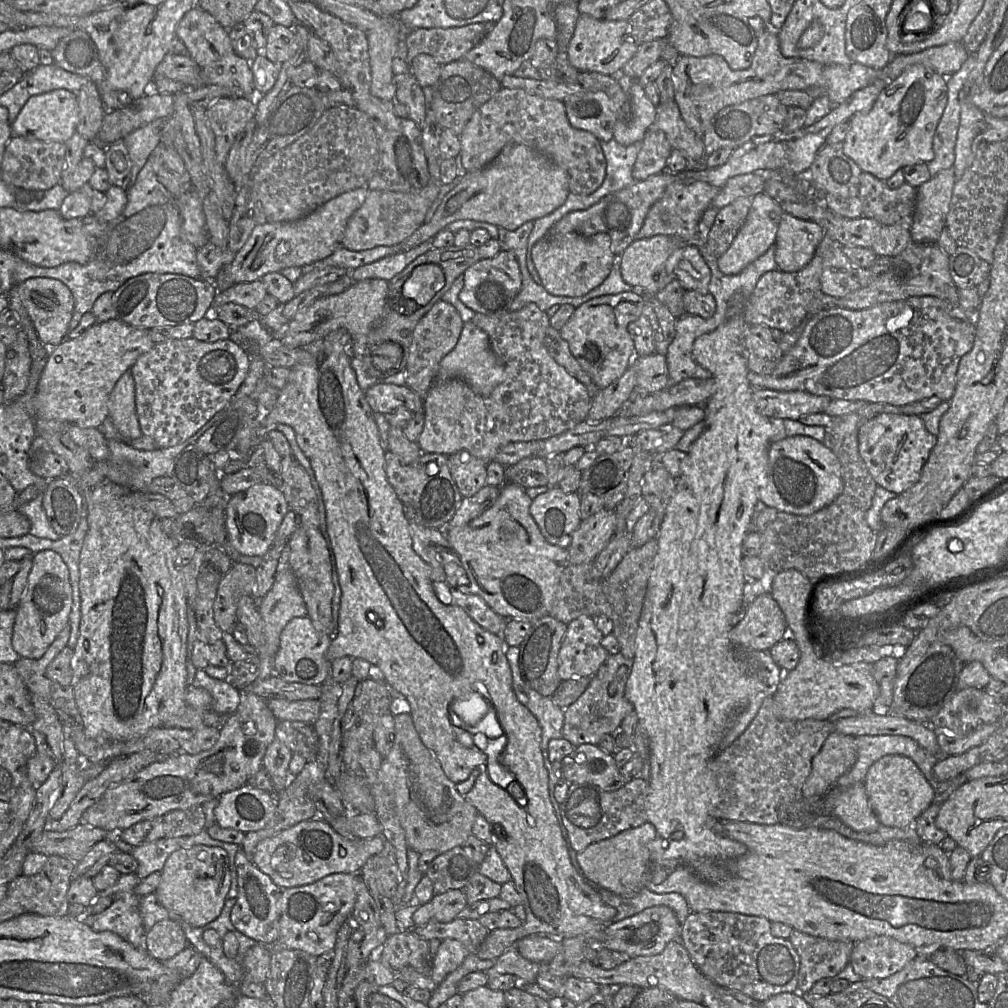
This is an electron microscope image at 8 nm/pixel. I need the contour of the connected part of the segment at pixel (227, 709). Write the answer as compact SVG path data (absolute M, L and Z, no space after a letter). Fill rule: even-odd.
M197 670L192 687L204 688L211 694L211 710L221 715L236 712L240 703L240 692L226 681L211 678L204 670Z

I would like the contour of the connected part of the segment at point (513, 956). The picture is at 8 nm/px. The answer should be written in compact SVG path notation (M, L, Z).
M515 945L509 947L496 961L494 966L485 971L489 977L511 974L517 977L520 985L535 983L540 972L549 970L549 964L536 963L525 959Z

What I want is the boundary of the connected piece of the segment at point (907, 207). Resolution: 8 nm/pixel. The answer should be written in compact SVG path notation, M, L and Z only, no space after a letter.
M864 171L859 178L858 196L863 207L863 216L883 225L901 225L909 230L913 222L917 189L906 182L897 189L890 189L885 181Z

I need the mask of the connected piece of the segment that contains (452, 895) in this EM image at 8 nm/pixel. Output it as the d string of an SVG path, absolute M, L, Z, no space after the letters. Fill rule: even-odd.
M449 890L443 894L435 894L426 904L422 904L413 914L415 926L430 922L448 923L468 906L463 890Z

